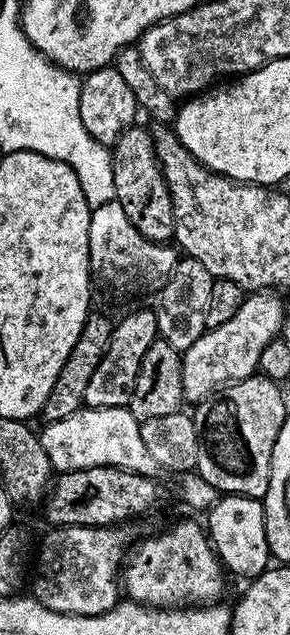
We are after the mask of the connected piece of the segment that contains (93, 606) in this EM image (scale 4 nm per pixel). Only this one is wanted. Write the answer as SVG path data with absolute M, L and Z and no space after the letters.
M65 524L53 527L52 532L44 536L40 544L40 553L34 556L34 572L31 595L36 597L42 606L54 610L58 614L74 614L75 616L93 616L115 608L122 596L122 561L126 556L124 536L116 526L106 528L87 528L77 524Z

